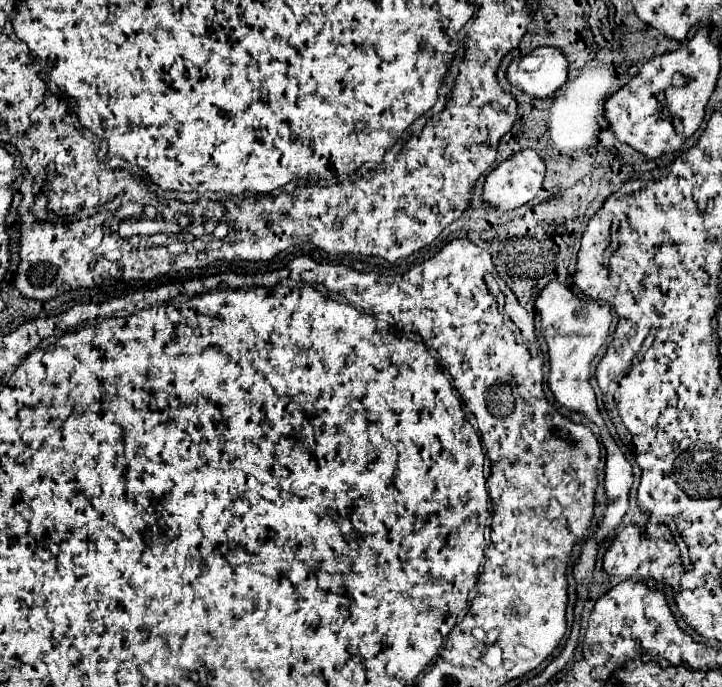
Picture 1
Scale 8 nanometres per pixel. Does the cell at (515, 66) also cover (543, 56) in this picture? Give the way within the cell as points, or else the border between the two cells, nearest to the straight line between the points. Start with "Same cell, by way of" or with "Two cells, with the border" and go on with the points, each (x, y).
Same cell, by way of (511, 72), (526, 81), (541, 76)

